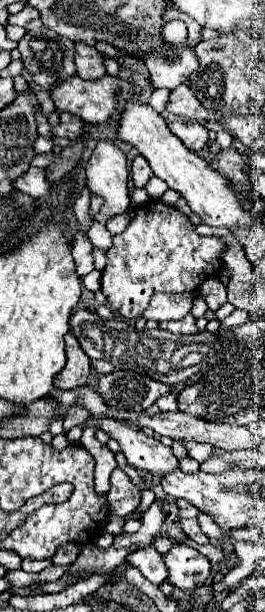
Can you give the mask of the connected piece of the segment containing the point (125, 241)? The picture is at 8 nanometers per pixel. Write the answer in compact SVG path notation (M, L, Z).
M147 201L133 211L131 223L121 235L113 235L113 245L109 249L109 261L103 269L101 291L109 297L109 307L121 313L125 319L139 319L149 305L149 297L157 291L163 293L185 293L195 291L207 277L215 277L221 267L221 253L225 245L219 237L201 237L195 233L193 223L179 209L165 205L163 201Z

